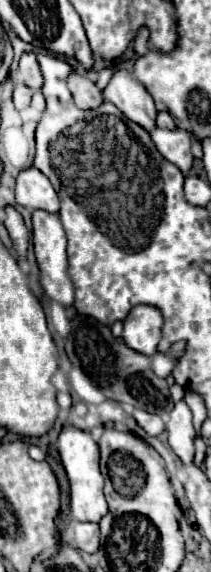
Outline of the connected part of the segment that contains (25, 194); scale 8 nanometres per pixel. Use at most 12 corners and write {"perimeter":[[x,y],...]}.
{"perimeter":[[34,166],[18,174],[16,202],[60,210],[48,176]]}

